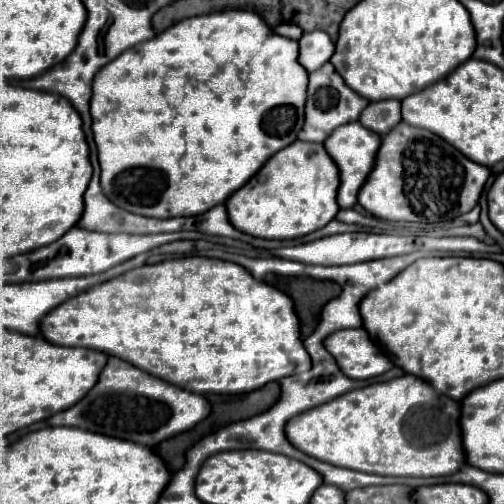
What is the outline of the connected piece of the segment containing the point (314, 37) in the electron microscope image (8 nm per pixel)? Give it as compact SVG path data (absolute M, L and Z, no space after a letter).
M314 30L314 32L308 32L304 34L300 40L300 56L298 56L298 62L308 70L308 72L314 72L318 70L322 64L326 64L332 54L334 54L334 42L332 38L322 32L322 30Z

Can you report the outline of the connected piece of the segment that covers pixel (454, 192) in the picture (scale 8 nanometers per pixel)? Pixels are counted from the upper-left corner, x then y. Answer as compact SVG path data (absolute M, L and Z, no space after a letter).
M400 122L382 138L376 166L358 194L362 208L382 220L442 222L470 212L490 176L482 164L468 160L440 136Z

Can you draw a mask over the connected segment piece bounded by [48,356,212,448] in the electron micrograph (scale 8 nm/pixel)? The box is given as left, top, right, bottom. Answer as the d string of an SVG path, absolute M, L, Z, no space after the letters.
M112 356L106 368L102 370L94 390L90 390L90 394L86 394L86 398L82 398L82 402L78 402L76 406L48 418L48 424L76 426L154 448L162 440L192 430L210 414L210 410L210 402L202 394L182 390L166 380L146 374L144 370L132 366L126 360Z

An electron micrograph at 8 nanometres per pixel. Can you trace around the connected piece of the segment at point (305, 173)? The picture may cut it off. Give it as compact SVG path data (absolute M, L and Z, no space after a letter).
M296 140L290 146L282 148L278 154L274 154L262 166L262 170L258 170L258 174L254 174L254 178L250 178L250 182L246 182L246 186L236 190L226 200L228 218L230 218L232 226L236 226L238 230L242 230L246 234L258 236L258 238L288 240L288 238L306 236L306 234L326 226L326 222L330 222L330 218L334 218L338 214L338 210L340 210L338 202L336 202L338 186L340 186L338 166L330 158L330 154L324 150L324 146L316 144L316 142Z

